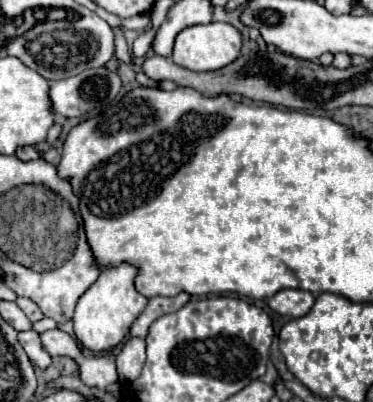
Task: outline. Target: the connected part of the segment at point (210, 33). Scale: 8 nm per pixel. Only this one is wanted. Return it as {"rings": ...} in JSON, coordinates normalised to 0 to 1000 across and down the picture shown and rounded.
{"rings":[[[552,57],[552,62],[515,62],[477,82],[466,107],[461,147],[472,162],[509,172],[509,177],[579,177],[601,162],[617,162],[649,122],[649,82],[617,57]]]}

